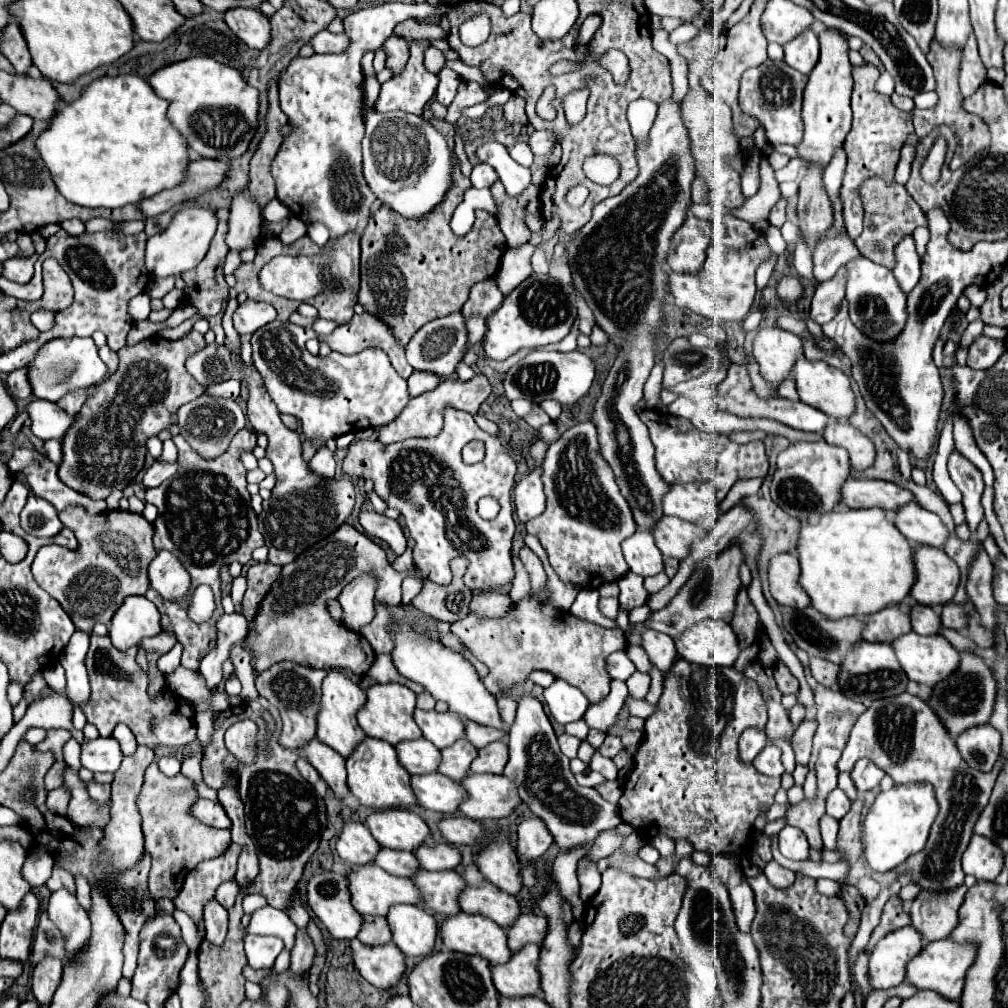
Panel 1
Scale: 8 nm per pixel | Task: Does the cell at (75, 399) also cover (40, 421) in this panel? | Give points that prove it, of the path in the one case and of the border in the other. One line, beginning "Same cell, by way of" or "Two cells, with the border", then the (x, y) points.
Two cells, with the border (57, 403), (66, 413), (68, 413), (68, 415), (75, 416)

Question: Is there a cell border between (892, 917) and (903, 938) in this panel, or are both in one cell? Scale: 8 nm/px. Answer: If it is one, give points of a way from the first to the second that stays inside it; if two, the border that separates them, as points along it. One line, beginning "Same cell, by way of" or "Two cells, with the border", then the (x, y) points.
Two cells, with the border (868, 953), (887, 934), (903, 928), (903, 926), (911, 925)

